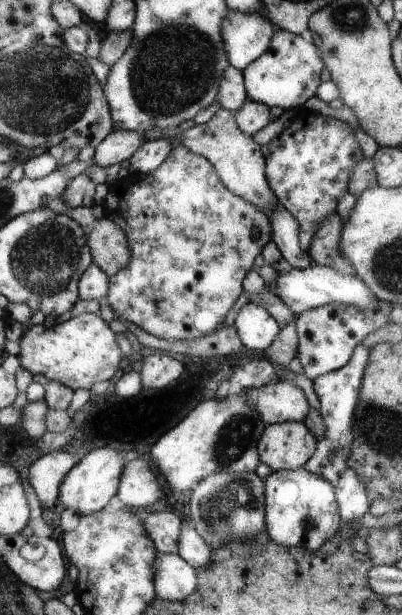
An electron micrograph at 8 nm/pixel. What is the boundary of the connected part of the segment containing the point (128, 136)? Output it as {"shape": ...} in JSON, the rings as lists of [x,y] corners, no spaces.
{"shape":[[[114,130],[100,145],[95,146],[94,164],[108,168],[128,160],[146,141],[145,132]]]}

